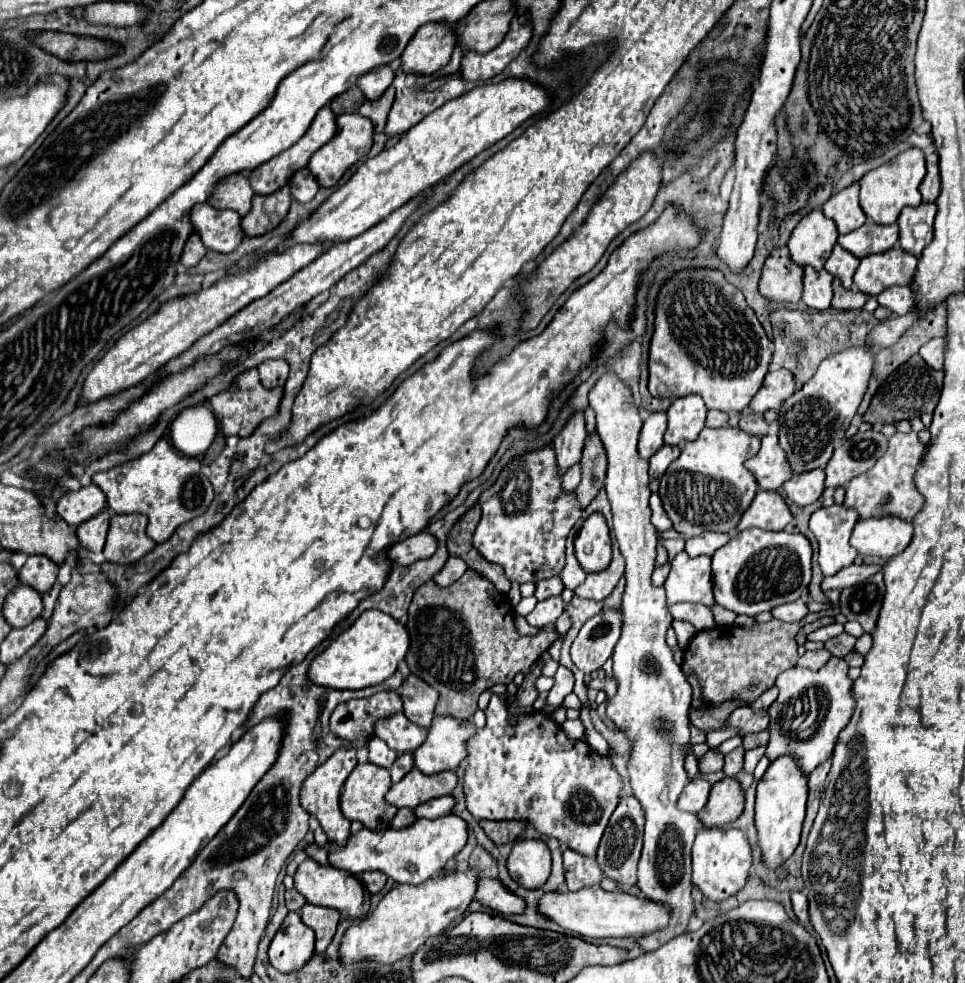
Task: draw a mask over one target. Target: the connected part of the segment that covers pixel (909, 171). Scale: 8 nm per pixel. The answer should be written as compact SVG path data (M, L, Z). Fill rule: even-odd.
M908 148L906 152L898 154L890 162L882 164L876 170L870 170L860 178L860 206L868 218L872 218L876 224L892 224L896 222L900 210L904 206L918 206L922 202L922 196L918 192L918 186L926 174L924 168L924 152L920 148Z

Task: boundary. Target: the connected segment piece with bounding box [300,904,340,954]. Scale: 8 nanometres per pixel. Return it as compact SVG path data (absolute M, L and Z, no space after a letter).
M304 904L300 910L300 916L302 916L302 922L306 926L310 926L316 934L316 954L322 954L328 948L328 944L336 932L336 926L340 920L338 910L330 910L330 908L314 906L314 904Z

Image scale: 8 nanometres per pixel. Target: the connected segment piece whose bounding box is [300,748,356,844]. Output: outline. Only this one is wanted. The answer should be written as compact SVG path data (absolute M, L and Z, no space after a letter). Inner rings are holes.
M338 748L324 764L320 764L302 784L300 790L300 804L308 814L314 814L324 828L328 840L334 840L338 844L346 842L350 836L350 820L344 818L340 810L340 790L344 786L344 780L350 776L350 772L356 766L356 748Z

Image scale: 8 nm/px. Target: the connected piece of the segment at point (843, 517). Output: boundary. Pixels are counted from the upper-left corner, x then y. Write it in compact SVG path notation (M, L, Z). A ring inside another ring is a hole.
M832 504L830 508L820 508L812 514L810 530L820 546L818 562L824 576L832 576L854 562L858 552L848 540L856 522L858 512L848 510L842 504Z

